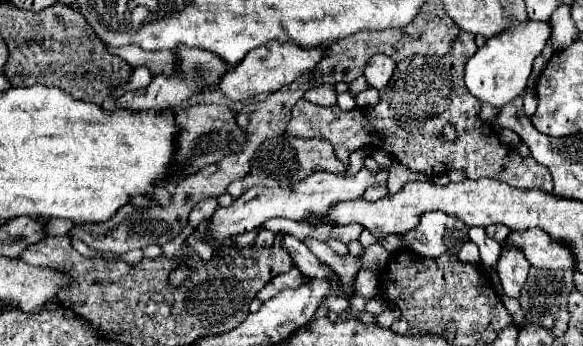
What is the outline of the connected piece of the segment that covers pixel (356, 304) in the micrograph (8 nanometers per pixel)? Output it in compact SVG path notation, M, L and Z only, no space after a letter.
M353 296L353 298L351 298L351 310L349 310L349 312L343 312L343 314L339 314L339 316L341 316L341 318L359 316L359 314L363 312L363 308L365 308L367 300L369 300L369 298L363 298L363 296Z

